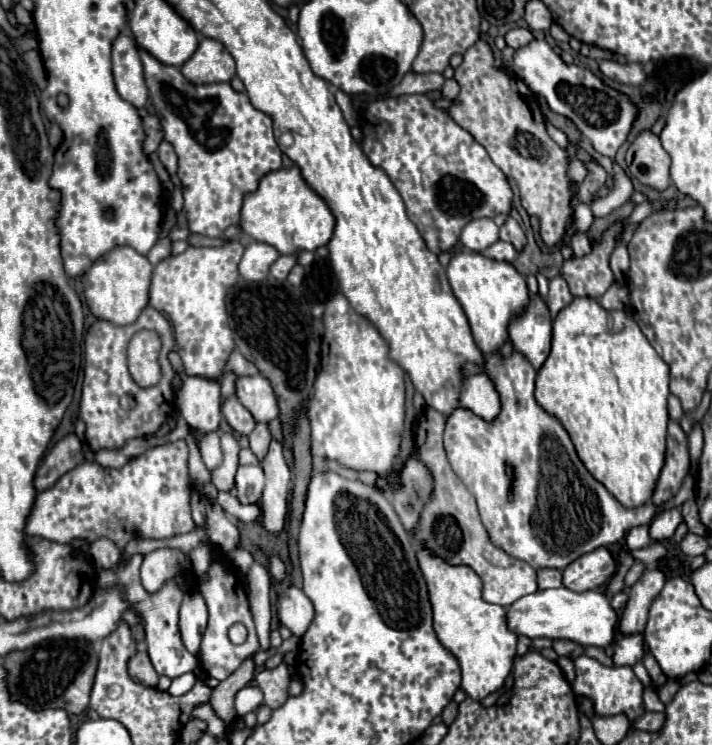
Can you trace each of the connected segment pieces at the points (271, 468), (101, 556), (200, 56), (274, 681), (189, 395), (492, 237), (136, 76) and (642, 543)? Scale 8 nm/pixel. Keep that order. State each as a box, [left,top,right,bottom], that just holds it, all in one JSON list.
[[260,441,292,535],[90,537,120,569],[180,37,236,85],[254,663,290,709],[176,377,222,435],[460,219,498,251],[112,33,148,109],[626,523,650,549]]

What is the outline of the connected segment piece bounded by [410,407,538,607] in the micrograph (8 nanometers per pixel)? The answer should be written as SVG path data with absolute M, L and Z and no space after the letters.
M426 407L418 421L414 449L420 457L420 461L428 467L428 471L434 477L434 491L430 493L430 497L420 513L418 525L410 531L412 543L418 549L428 549L432 555L444 559L450 565L472 567L484 583L484 591L482 591L484 601L496 603L502 607L510 607L520 597L538 591L536 571L528 563L514 559L502 547L496 547L492 543L486 527L480 521L480 515L478 515L478 509L474 503L474 495L454 475L454 471L446 459L446 451L442 445L444 427L446 427L444 415L438 415L438 411Z

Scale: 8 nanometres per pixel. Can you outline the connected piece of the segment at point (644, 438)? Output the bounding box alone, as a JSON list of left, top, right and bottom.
[536,297,668,507]

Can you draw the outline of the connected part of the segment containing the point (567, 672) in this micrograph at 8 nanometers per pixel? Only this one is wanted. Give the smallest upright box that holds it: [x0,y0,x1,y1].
[558,657,576,683]

